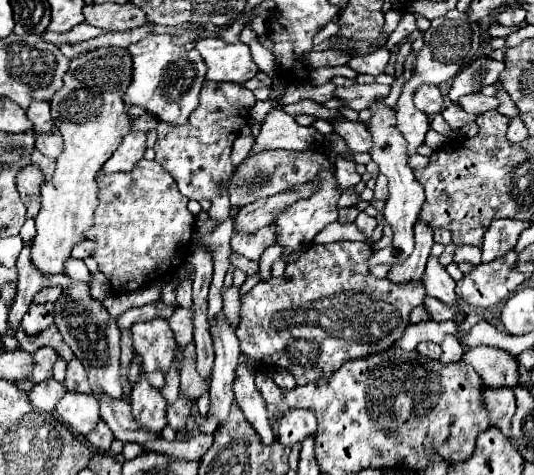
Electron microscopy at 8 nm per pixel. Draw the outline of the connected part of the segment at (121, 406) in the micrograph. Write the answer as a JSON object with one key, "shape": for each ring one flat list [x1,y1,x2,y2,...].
{"shape":[[101,398,99,400,99,410,101,410,101,420,107,422,107,426,111,428,113,436,117,440,121,440,123,444,127,442,139,442,145,444,157,436,143,432,141,428,137,428,137,422,131,414,131,406,127,400,113,400,113,398]]}

